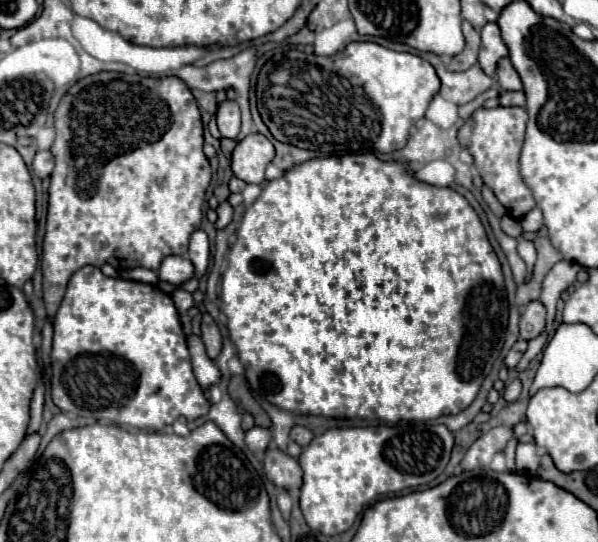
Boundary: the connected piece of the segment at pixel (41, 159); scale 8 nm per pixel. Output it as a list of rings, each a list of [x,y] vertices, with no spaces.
[[[38,151],[32,163],[32,171],[38,179],[46,179],[54,169],[54,157],[50,151]]]

